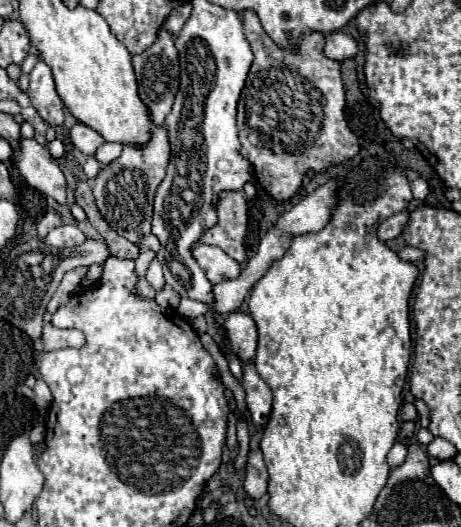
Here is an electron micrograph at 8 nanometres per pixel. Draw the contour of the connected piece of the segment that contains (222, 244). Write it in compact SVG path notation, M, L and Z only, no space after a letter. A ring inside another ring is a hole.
M225 190L219 194L217 202L217 224L203 232L203 244L219 246L225 254L229 254L239 264L245 262L245 234L247 234L247 200L243 192Z

